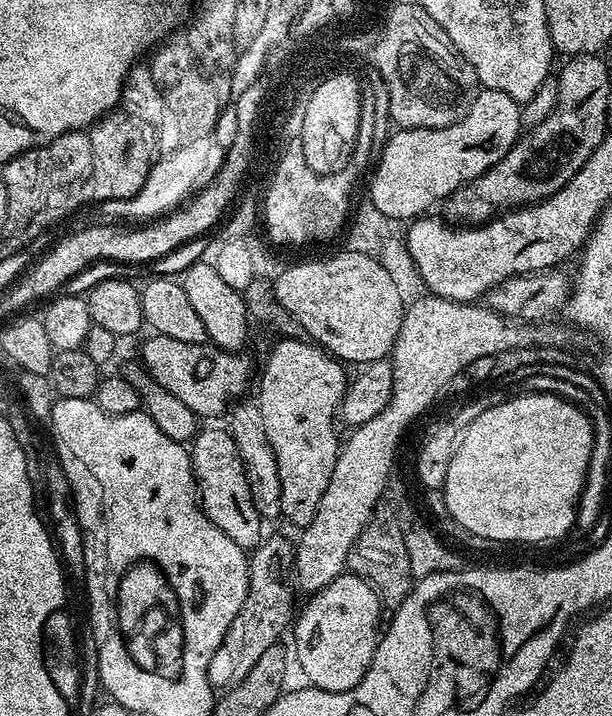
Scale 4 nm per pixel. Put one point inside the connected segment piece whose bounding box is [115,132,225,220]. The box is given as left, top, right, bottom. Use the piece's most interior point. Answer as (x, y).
(172, 179)

